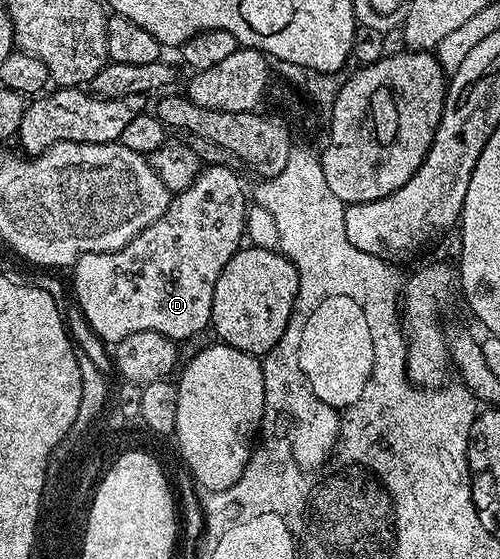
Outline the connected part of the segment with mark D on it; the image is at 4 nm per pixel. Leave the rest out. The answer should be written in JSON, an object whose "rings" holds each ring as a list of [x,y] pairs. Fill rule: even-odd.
{"rings":[[[204,165],[193,184],[178,191],[167,211],[128,246],[109,254],[82,254],[73,263],[75,302],[103,343],[120,342],[125,336],[133,336],[133,332],[161,332],[166,338],[182,340],[211,326],[213,288],[217,288],[225,264],[240,250],[239,241],[247,226],[249,198],[243,195],[243,182],[238,177],[229,167]]]}

